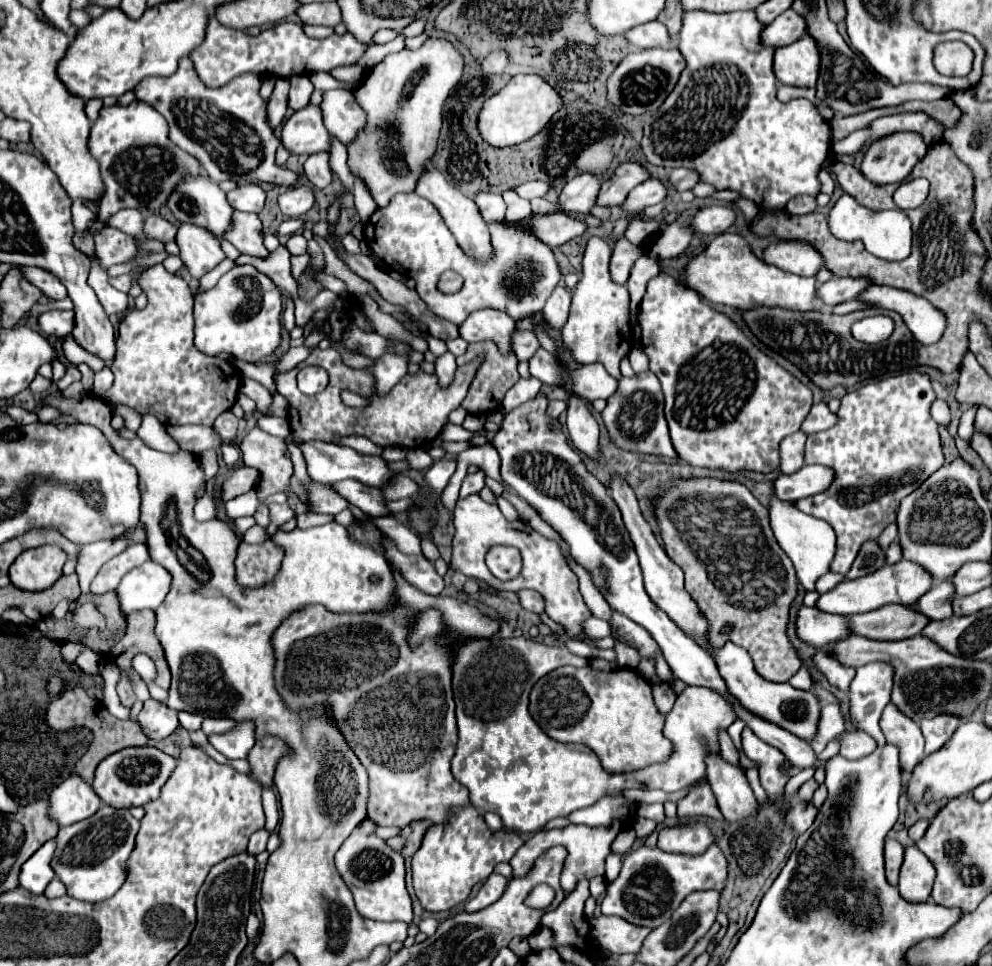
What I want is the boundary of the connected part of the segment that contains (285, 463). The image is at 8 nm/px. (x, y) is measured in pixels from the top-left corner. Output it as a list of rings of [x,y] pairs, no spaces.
[[[253,428],[253,430],[243,438],[243,442],[241,442],[241,454],[243,454],[245,466],[257,468],[257,470],[263,474],[262,482],[257,488],[259,508],[257,508],[257,512],[253,514],[253,518],[255,518],[255,522],[257,522],[259,526],[267,526],[267,524],[269,524],[269,510],[267,510],[267,506],[265,506],[265,499],[267,496],[278,492],[285,492],[288,495],[288,505],[296,516],[306,512],[302,502],[294,494],[289,492],[290,478],[293,476],[293,462],[291,462],[291,456],[289,456],[289,450],[287,450],[285,440],[281,440],[281,438],[277,438],[277,436],[271,436],[271,434],[265,434],[265,432],[261,432],[259,428]]]

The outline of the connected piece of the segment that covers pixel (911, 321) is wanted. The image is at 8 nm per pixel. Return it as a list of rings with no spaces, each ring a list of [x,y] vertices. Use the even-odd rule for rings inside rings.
[[[875,284],[869,286],[867,292],[859,296],[859,300],[899,312],[913,336],[923,344],[931,344],[933,334],[937,336],[945,332],[945,314],[941,314],[939,308],[933,308],[933,304],[925,302],[925,298],[919,298],[911,292]]]

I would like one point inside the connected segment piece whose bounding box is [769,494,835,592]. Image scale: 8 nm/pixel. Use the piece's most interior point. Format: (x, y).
(810, 543)

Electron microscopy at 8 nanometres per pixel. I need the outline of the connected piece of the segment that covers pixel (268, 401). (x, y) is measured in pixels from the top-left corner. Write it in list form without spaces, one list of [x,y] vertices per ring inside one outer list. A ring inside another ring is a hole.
[[[243,378],[243,384],[241,384],[241,392],[247,394],[249,398],[253,398],[257,402],[257,410],[263,414],[263,416],[271,416],[269,408],[273,404],[273,396],[255,380],[251,378]]]

